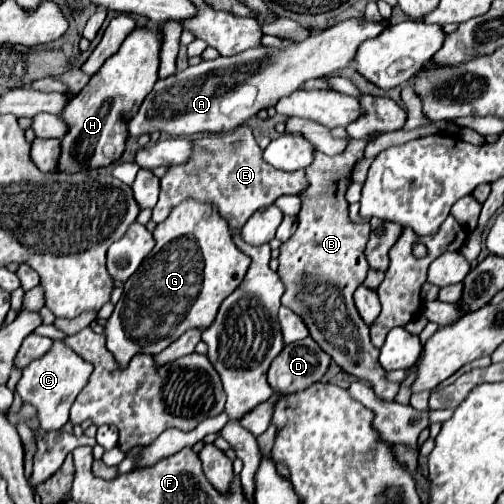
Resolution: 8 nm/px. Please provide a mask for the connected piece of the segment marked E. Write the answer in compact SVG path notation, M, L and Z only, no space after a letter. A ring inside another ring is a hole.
M238 127L232 133L204 137L196 143L194 161L186 161L170 171L160 181L160 199L152 209L152 221L160 223L170 215L170 211L186 199L200 203L210 203L218 213L228 221L230 231L242 229L250 215L270 203L280 195L296 195L306 185L304 169L298 171L280 171L262 161L262 151L250 131L250 127ZM234 141L242 141L234 147Z

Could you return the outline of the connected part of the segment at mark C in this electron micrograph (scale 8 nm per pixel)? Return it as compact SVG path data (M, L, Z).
M56 341L54 347L40 359L34 359L22 371L22 379L16 385L16 393L24 403L30 403L38 411L40 427L44 431L56 431L68 421L68 411L78 393L86 387L88 377L92 375L92 365L86 363L78 353L66 347L62 341Z

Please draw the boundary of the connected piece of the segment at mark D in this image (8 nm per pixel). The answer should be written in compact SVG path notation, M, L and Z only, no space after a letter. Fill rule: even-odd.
M306 337L284 345L268 369L268 381L276 393L292 393L320 381L328 365L330 355L312 337Z

